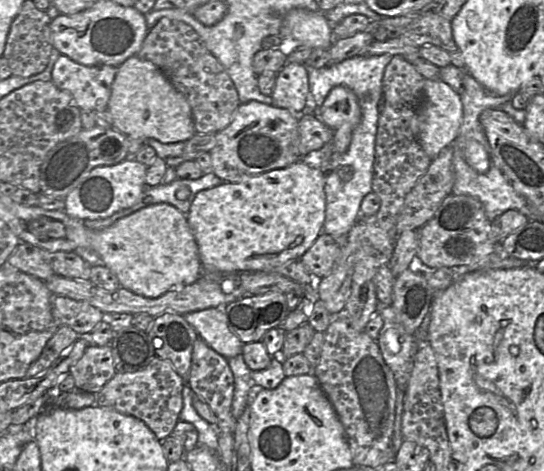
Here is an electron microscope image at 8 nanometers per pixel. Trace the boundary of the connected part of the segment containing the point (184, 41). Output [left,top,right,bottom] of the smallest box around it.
[137,18,240,133]

